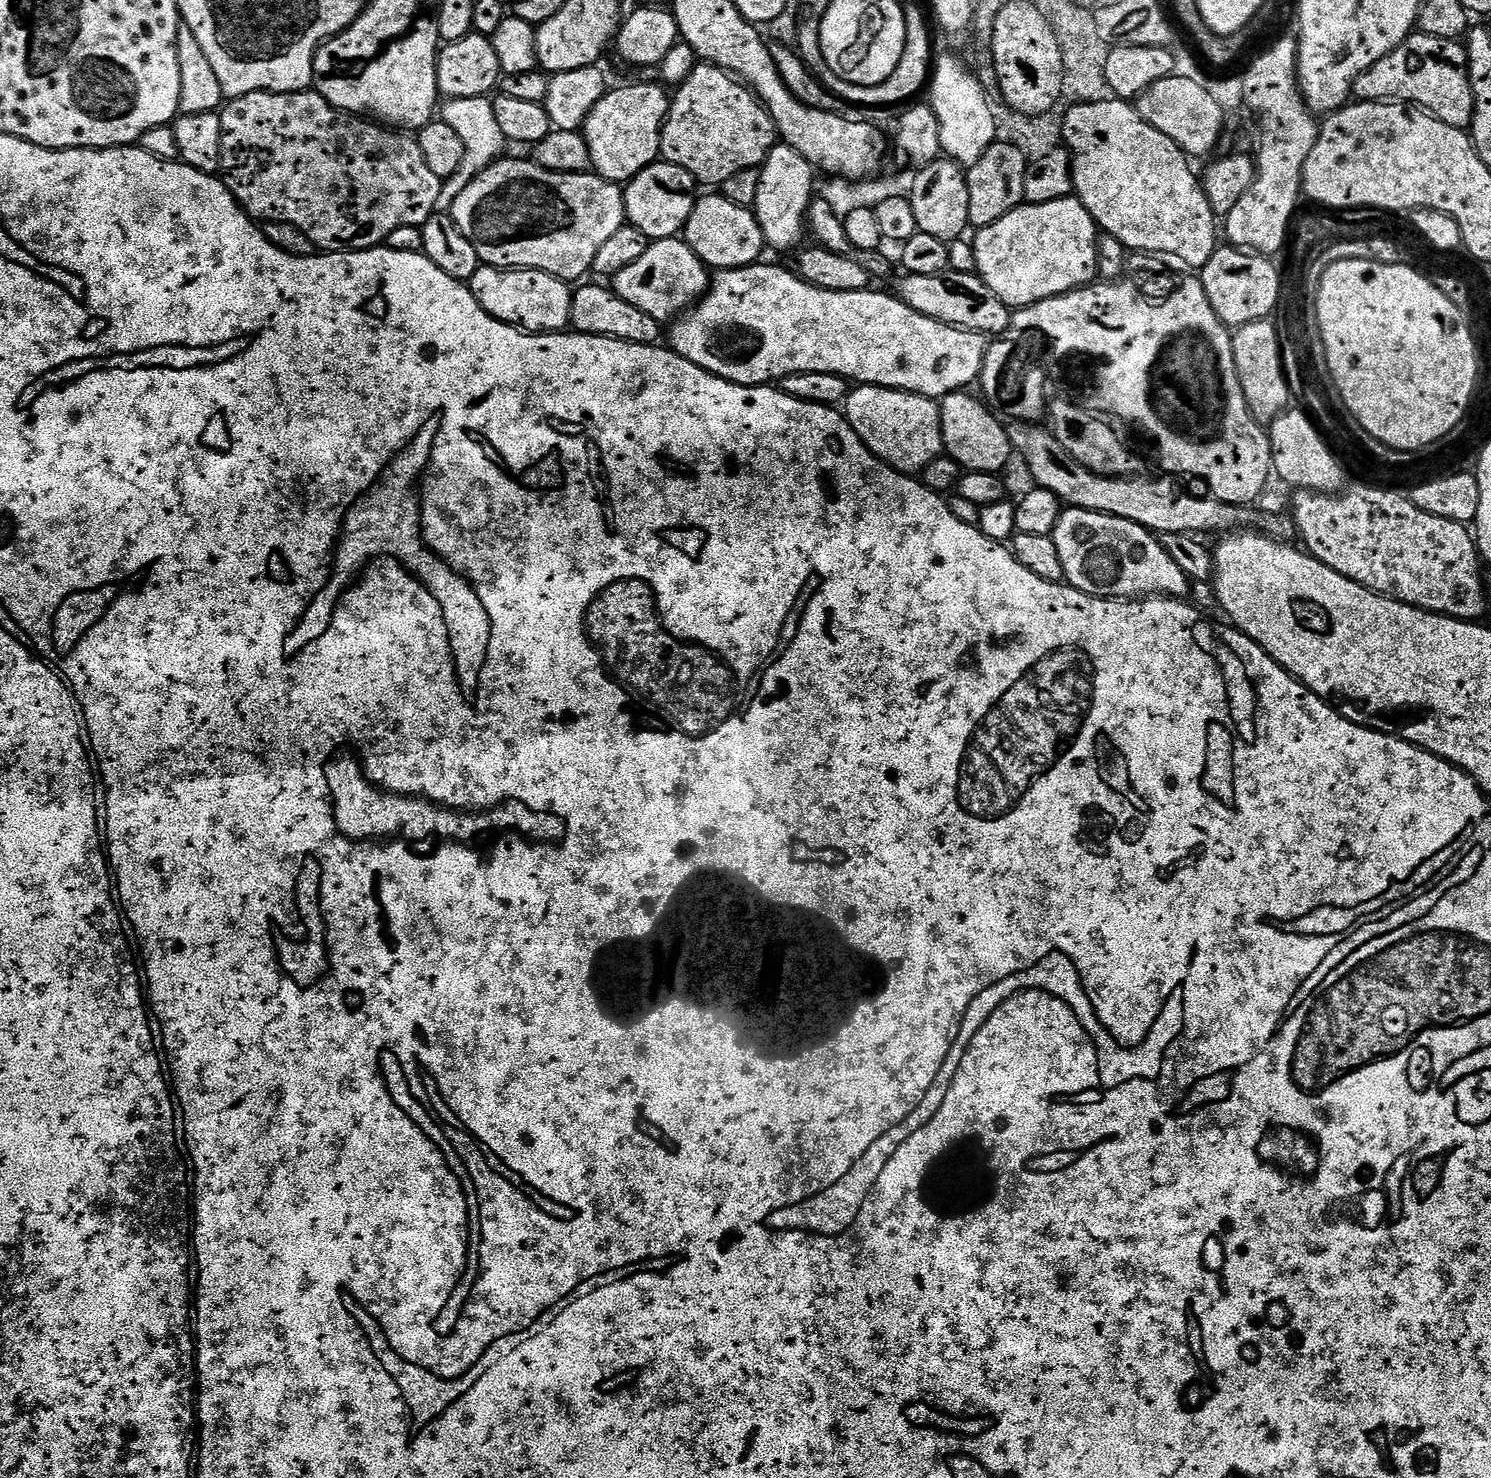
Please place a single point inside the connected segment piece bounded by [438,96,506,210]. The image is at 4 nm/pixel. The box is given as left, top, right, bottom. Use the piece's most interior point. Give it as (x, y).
(473, 119)

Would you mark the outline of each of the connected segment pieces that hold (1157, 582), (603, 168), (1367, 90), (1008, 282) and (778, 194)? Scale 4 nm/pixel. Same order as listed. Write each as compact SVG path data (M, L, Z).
M1068 506L1061 511L1051 538L1054 546L1058 546L1058 558L1062 558L1064 580L1079 592L1085 592L1091 596L1102 596L1109 600L1135 600L1157 594L1173 598L1184 598L1189 595L1187 593L1190 587L1188 576L1182 574L1182 569L1174 563L1174 558L1166 554L1159 535L1126 518Z
M628 84L625 88L605 91L604 97L590 110L582 129L590 150L591 171L613 184L623 185L634 179L646 166L657 163L660 155L660 135L668 119L669 93L665 85Z
M1413 34L1358 77L1352 87L1352 96L1360 102L1379 100L1414 104L1446 122L1446 126L1471 129L1474 94L1468 77L1468 49L1460 40Z
M1069 198L1045 204L1025 202L1019 208L1010 210L1010 214L998 218L998 222L979 229L975 235L976 237L971 237L970 240L976 259L975 275L979 276L986 286L990 286L990 290L994 290L994 294L998 294L998 298L1002 298L1002 302L1013 310L1072 292L1075 288L1082 288L1097 279L1098 225L1081 200Z
M780 142L773 145L771 151L768 152L767 158L760 167L760 178L758 184L758 195L753 204L753 212L756 214L756 220L762 226L762 232L765 243L772 249L793 251L801 245L802 236L806 234L806 218L808 207L811 204L814 193L814 169L808 160L802 158L800 154L792 147Z

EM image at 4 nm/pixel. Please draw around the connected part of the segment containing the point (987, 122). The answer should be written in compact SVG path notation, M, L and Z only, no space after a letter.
M944 56L935 61L930 76L930 103L934 114L938 114L938 130L942 142L942 153L947 159L956 161L967 170L986 154L988 147L997 143L994 117L990 114L986 94L975 75L965 69L952 56Z

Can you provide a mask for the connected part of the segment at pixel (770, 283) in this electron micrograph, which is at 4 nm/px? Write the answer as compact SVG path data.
M757 262L747 264L744 268L726 268L717 271L711 277L708 291L704 297L696 301L683 316L679 317L671 325L672 341L670 347L672 351L678 353L682 358L694 362L694 366L702 366L710 374L714 374L723 380L729 380L735 384L744 384L748 388L757 386L772 386L777 382L784 380L790 374L799 372L817 372L818 374L838 374L849 382L855 382L857 385L873 384L879 388L893 388L899 392L913 392L919 396L929 396L931 400L939 401L941 398L950 395L952 392L971 389L980 378L980 372L984 368L984 356L988 352L990 343L989 337L982 332L968 332L964 328L955 328L953 324L943 324L929 316L918 314L906 302L901 300L899 295L892 294L887 296L884 292L872 292L865 290L863 292L839 292L838 290L822 290L810 282L806 282L800 276L795 276L793 272L788 271L787 267L776 264L764 264Z

